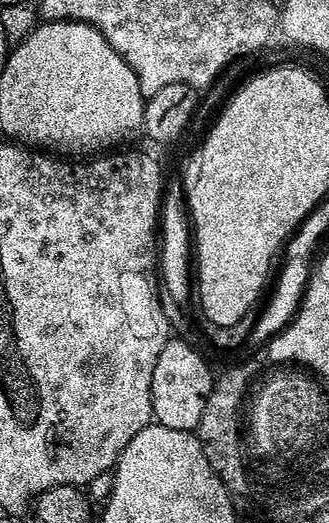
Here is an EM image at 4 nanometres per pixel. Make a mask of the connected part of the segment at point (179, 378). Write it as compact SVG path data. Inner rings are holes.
M168 339L166 346L162 346L162 354L158 354L158 362L154 362L152 414L155 423L170 426L170 430L195 430L206 407L213 379L214 372L208 369L207 362L186 341Z

